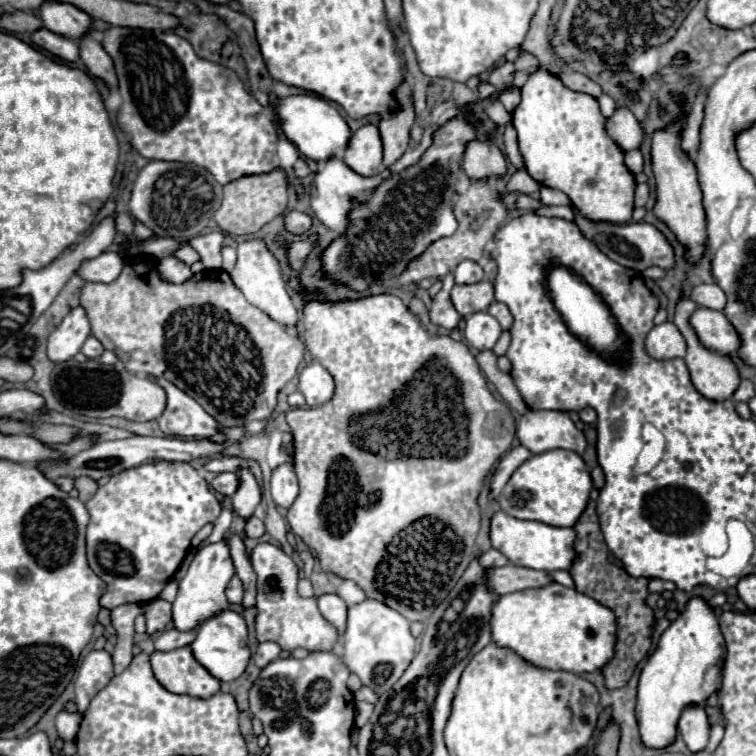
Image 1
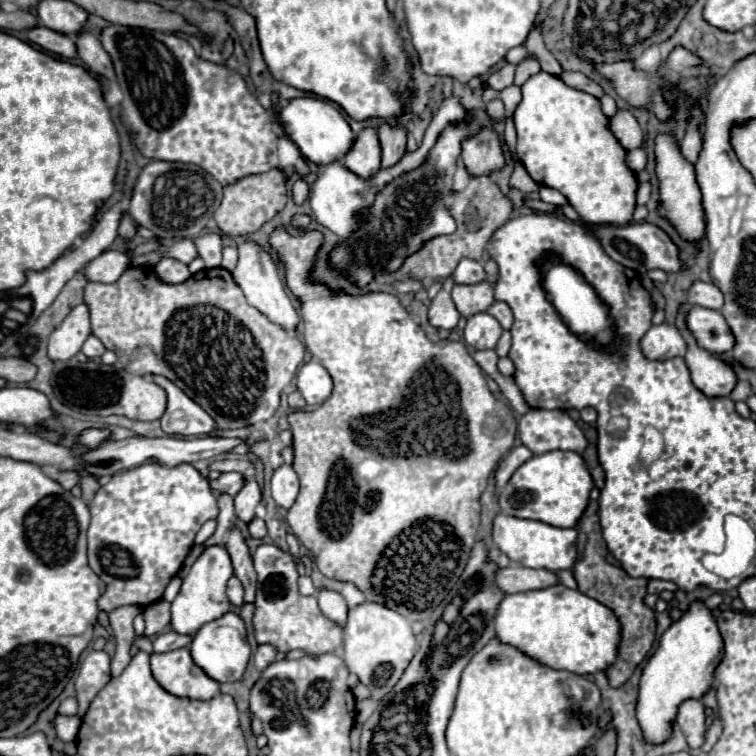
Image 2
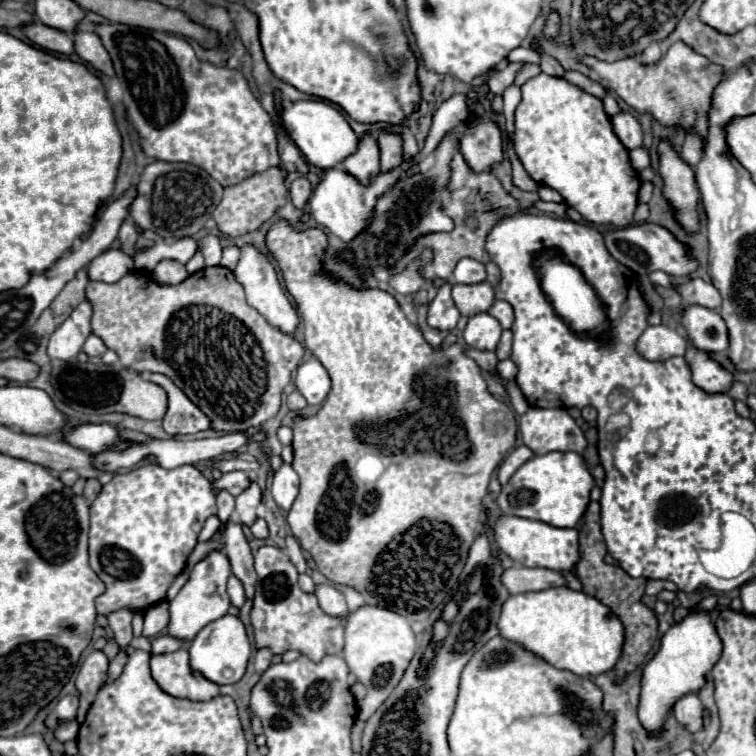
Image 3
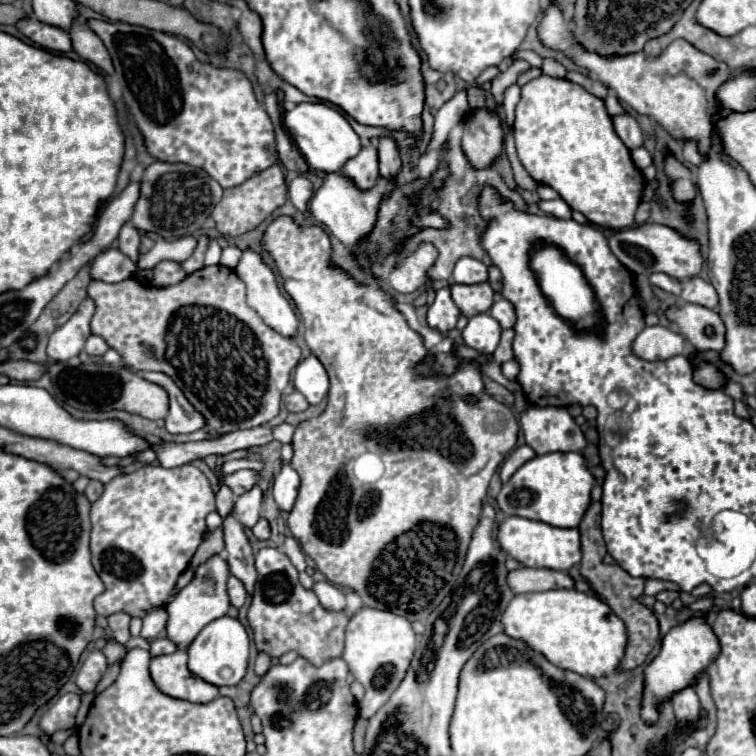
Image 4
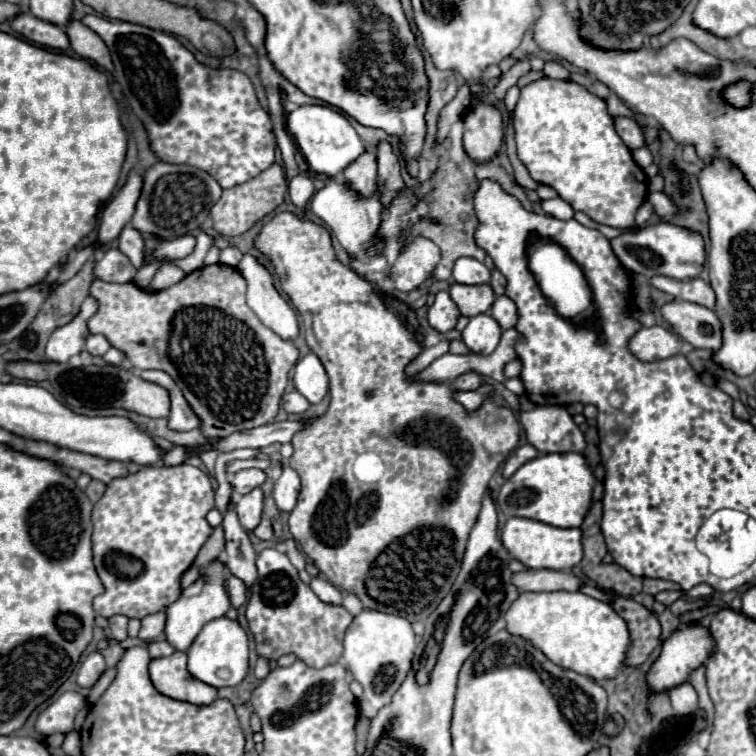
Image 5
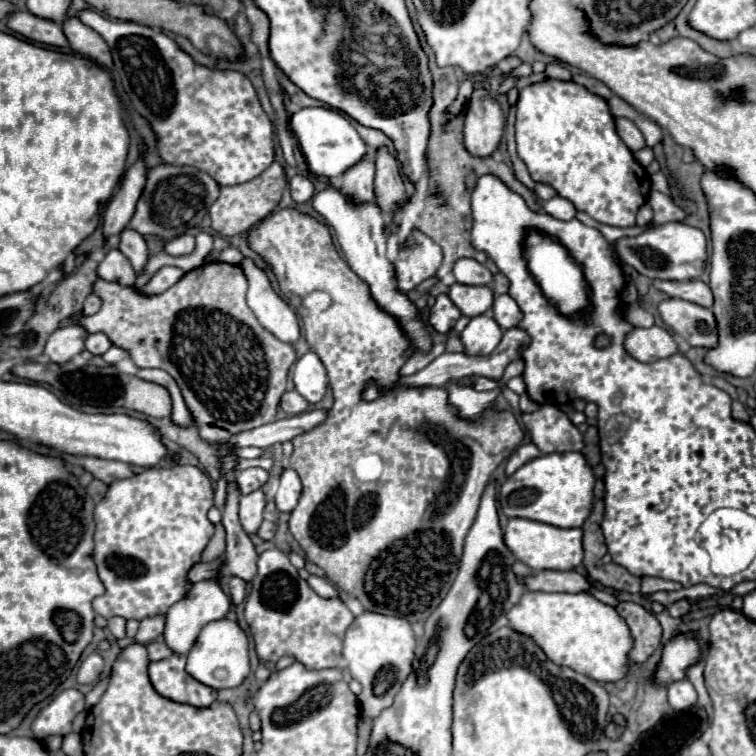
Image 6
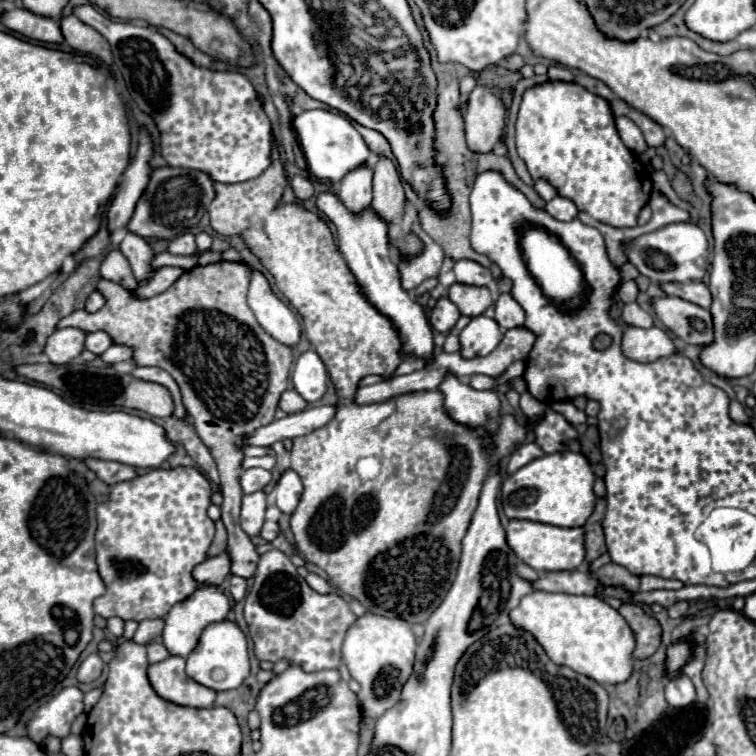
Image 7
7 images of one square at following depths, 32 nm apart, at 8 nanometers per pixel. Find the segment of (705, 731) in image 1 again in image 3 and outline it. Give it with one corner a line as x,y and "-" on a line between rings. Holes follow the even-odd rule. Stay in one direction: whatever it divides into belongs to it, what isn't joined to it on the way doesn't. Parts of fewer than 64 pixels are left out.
688,694
688,696
680,698
674,706
674,718
684,726
684,730
688,734
692,734
692,738
696,738
696,734
704,730
702,712
704,712
704,708
696,694

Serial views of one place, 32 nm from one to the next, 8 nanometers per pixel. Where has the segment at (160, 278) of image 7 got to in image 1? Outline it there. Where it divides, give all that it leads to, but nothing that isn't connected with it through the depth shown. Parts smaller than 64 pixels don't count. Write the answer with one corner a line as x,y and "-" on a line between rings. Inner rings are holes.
174,256
160,260
160,262
158,262
158,268
160,268
160,276
164,276
164,280
174,282
174,284
186,282
186,280
194,274
188,264
184,264
182,260
178,260
178,258
174,258

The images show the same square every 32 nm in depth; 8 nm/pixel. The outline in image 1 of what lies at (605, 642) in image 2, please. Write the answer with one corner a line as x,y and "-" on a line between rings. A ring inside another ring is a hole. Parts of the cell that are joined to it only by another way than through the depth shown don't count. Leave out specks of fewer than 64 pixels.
556,582
542,588
528,588
500,596
492,604
490,626
492,642
496,646
510,648
536,668
568,670
574,674
594,672
614,654
614,612
598,604
594,598

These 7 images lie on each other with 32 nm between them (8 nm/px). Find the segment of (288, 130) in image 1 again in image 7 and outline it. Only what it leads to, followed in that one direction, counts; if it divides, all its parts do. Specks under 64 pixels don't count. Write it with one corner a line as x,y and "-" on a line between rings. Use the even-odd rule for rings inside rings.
304,110
294,116
292,120
294,132
298,136
300,148
306,156
308,170
316,178
324,178
330,182
338,182
348,174
352,168
368,162
370,150
350,120
342,114
334,114
330,110

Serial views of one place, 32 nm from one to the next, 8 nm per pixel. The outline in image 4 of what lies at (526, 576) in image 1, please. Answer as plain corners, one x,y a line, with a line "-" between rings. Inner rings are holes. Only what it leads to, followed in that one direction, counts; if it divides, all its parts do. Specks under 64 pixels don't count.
526,566
510,570
506,576
506,582
508,582
510,590
516,594
574,586
568,572
556,572
556,570
548,570
548,568
526,568

